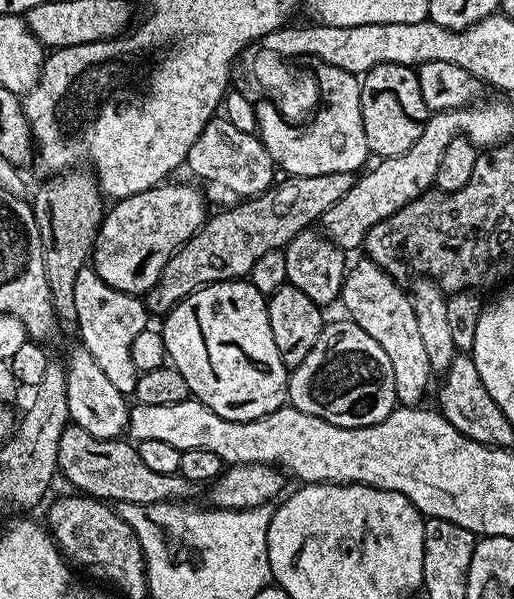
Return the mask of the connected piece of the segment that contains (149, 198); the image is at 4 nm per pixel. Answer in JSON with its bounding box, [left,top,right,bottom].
[90,181,204,297]

